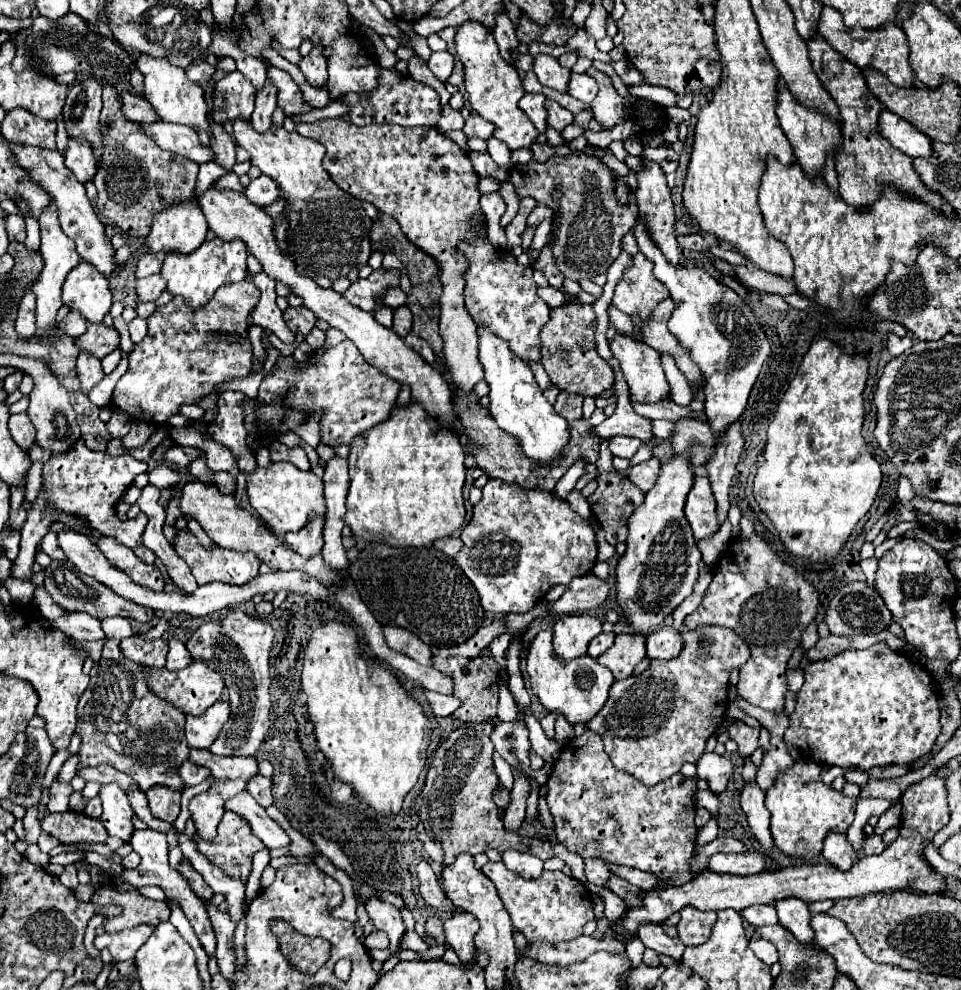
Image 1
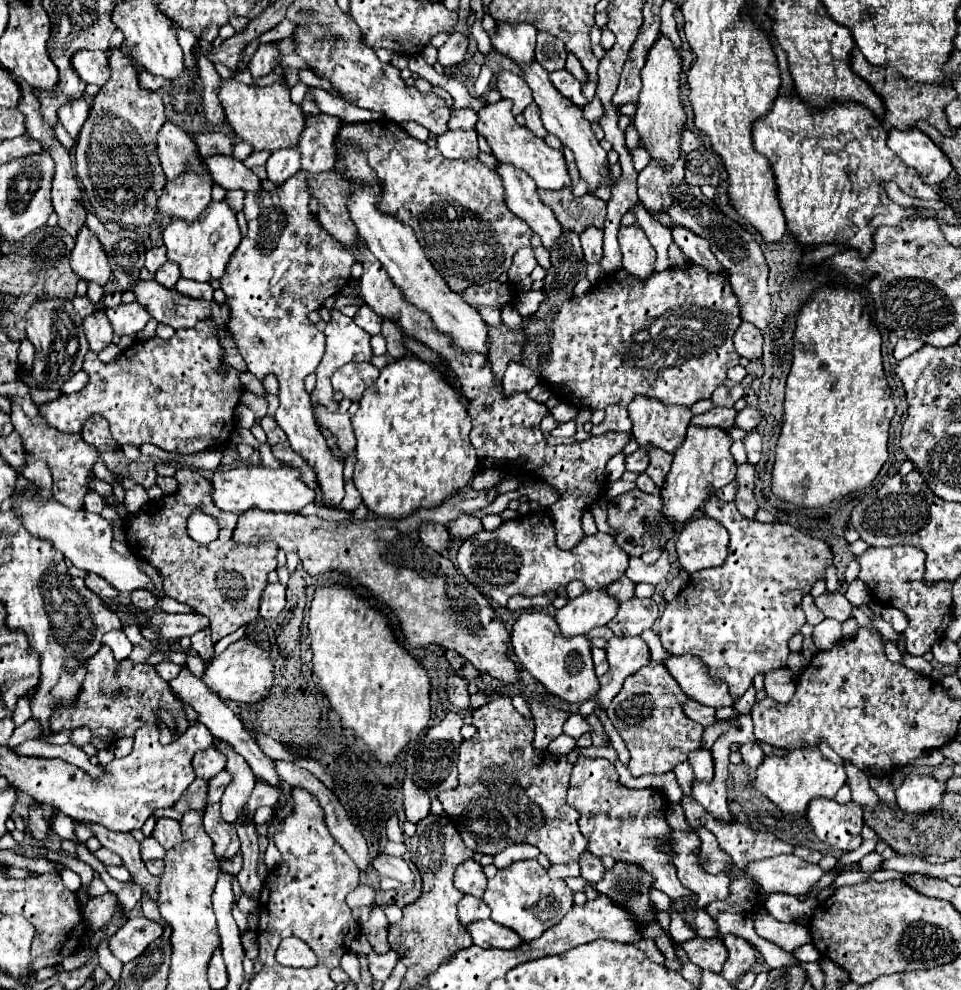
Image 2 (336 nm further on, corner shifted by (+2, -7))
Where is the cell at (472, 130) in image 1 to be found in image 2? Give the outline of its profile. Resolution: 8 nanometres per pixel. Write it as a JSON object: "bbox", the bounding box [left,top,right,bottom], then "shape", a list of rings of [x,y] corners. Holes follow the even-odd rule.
{"bbox":[448,108,476,130],"shape":[[[462,108],[462,110],[452,110],[450,120],[448,120],[448,130],[472,130],[476,126],[476,112],[472,108]]]}

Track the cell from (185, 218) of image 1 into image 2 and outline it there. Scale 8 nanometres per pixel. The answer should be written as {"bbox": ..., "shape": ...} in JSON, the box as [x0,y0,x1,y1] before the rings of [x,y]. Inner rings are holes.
{"bbox":[158,172,212,222],"shape":[[[188,172],[178,180],[166,182],[164,194],[158,200],[158,210],[170,218],[186,222],[196,220],[210,204],[212,178]]]}

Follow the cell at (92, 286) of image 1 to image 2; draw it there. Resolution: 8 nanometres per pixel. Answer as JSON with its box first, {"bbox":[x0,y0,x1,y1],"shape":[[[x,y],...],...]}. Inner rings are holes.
{"bbox":[70,226,110,286],"shape":[[[84,226],[78,232],[76,246],[70,252],[70,266],[82,280],[98,286],[106,286],[110,278],[110,264],[102,244],[98,244],[98,238]]]}

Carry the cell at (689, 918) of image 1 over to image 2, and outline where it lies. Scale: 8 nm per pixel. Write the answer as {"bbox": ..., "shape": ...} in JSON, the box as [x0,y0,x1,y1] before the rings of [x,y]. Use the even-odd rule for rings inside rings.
{"bbox":[684,938,726,972],"shape":[[[692,938],[684,942],[684,950],[692,964],[700,968],[710,968],[712,972],[720,972],[726,960],[726,948],[720,938]]]}

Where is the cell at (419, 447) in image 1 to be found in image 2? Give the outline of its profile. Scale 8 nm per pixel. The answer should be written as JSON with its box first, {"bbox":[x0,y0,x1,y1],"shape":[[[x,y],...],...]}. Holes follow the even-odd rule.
{"bbox":[352,356,478,520],"shape":[[[404,356],[402,360],[394,360],[386,368],[380,370],[380,378],[364,392],[364,396],[360,400],[360,410],[352,416],[352,426],[354,426],[354,434],[356,434],[356,466],[354,466],[352,482],[354,482],[356,490],[360,492],[364,506],[380,518],[398,520],[398,518],[406,518],[422,508],[438,508],[452,494],[462,490],[478,472],[478,456],[476,456],[474,446],[470,444],[470,438],[468,438],[470,428],[472,428],[472,420],[468,416],[468,400],[462,394],[454,392],[454,388],[450,388],[450,384],[446,384],[446,380],[442,380],[442,374],[436,368],[430,368],[430,364],[418,360],[416,356]]]}

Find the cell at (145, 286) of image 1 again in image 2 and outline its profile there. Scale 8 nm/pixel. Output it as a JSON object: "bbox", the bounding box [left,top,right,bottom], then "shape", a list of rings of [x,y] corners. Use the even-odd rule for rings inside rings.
{"bbox":[154,262,180,288],"shape":[[[166,262],[166,264],[156,272],[156,278],[154,278],[154,280],[156,280],[158,284],[162,284],[164,288],[174,288],[174,284],[178,282],[178,278],[180,278],[178,266]]]}

